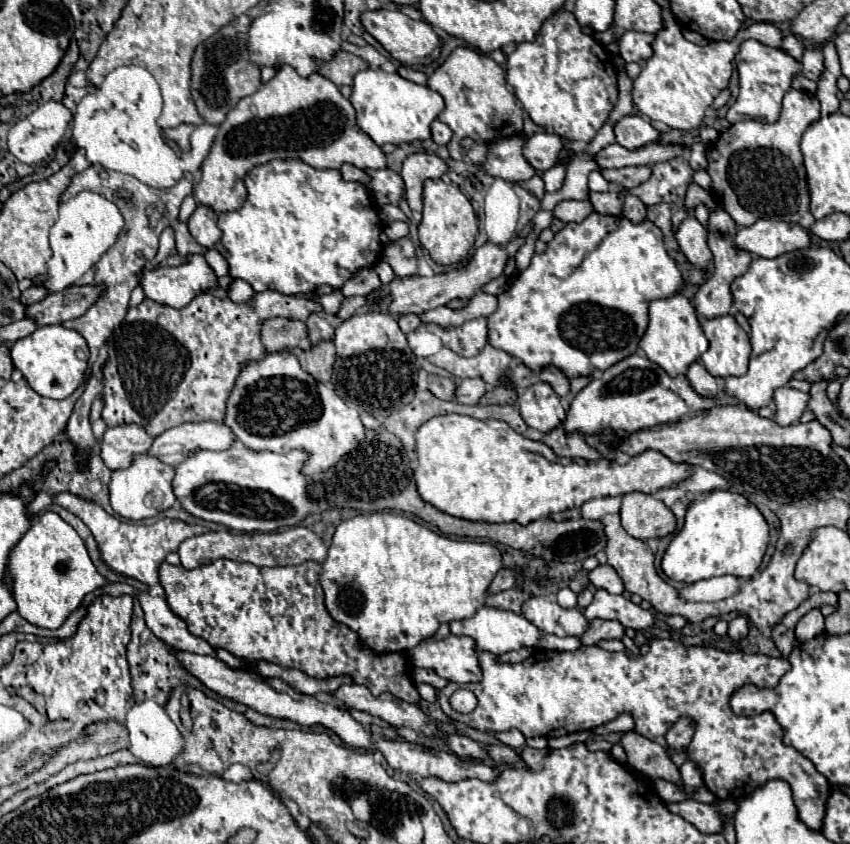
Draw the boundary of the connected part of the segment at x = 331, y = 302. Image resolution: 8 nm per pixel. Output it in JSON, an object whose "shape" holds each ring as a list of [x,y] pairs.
{"shape":[[[337,290],[337,292],[331,292],[331,294],[321,294],[321,296],[313,296],[311,298],[313,302],[321,304],[321,308],[329,314],[335,314],[343,302],[343,294]]]}

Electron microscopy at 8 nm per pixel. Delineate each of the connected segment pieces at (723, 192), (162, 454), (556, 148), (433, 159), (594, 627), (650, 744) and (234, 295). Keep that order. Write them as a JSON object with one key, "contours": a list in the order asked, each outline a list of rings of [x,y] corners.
{"contours":[[[[789,90],[783,98],[783,110],[777,122],[737,122],[709,148],[707,172],[713,180],[715,198],[737,226],[751,226],[757,218],[799,222],[809,212],[809,190],[799,142],[807,126],[817,118],[819,100],[813,94]]],[[[221,422],[181,424],[159,434],[147,454],[175,466],[195,450],[225,450],[233,442],[233,432]]],[[[537,132],[531,138],[527,138],[527,142],[523,144],[521,154],[525,156],[525,160],[537,170],[537,172],[545,172],[551,166],[555,166],[561,148],[567,146],[571,148],[571,142],[561,140],[557,134],[547,134],[547,132]]],[[[417,152],[407,156],[401,168],[401,176],[405,180],[405,192],[407,202],[411,210],[421,210],[421,194],[423,194],[423,182],[425,178],[441,178],[449,170],[447,162],[441,160],[437,154]]],[[[591,620],[589,628],[585,630],[585,634],[581,634],[581,644],[583,646],[593,646],[599,640],[613,640],[613,638],[623,638],[625,628],[621,626],[621,622],[613,622],[613,620]]],[[[627,732],[621,738],[621,746],[627,754],[627,762],[631,768],[647,774],[653,780],[663,778],[681,784],[681,774],[661,744],[639,736],[637,732]]],[[[233,280],[231,284],[229,284],[229,298],[233,300],[233,302],[251,302],[253,300],[253,294],[255,294],[255,290],[245,282],[245,280]]]]}

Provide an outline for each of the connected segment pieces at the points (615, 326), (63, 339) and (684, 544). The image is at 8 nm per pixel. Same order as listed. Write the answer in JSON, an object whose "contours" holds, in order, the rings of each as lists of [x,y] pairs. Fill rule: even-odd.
{"contours":[[[[621,216],[615,218],[615,222],[617,222],[617,228],[615,228],[613,232],[609,232],[609,234],[601,240],[601,244],[599,244],[597,248],[593,248],[593,250],[581,260],[581,264],[579,264],[577,268],[573,268],[573,270],[567,274],[567,278],[559,278],[559,250],[557,250],[557,254],[555,254],[555,250],[549,250],[549,246],[547,246],[547,250],[545,250],[543,254],[535,254],[535,256],[531,258],[531,266],[529,266],[527,270],[519,272],[519,274],[513,278],[511,288],[509,288],[507,292],[499,294],[499,308],[497,308],[497,312],[493,312],[493,314],[487,318],[487,322],[489,322],[489,344],[491,344],[493,348],[505,350],[505,352],[509,352],[511,356],[519,358],[519,360],[521,360],[525,366],[529,366],[531,370],[541,370],[543,366],[557,366],[567,378],[585,376],[585,374],[589,374],[591,366],[597,368],[597,370],[607,370],[609,366],[617,364],[619,360],[623,360],[623,358],[635,354],[637,348],[639,348],[639,340],[643,338],[643,334],[645,334],[645,330],[647,330],[647,324],[649,324],[649,302],[651,302],[651,300],[657,300],[657,298],[671,298],[671,296],[679,294],[679,292],[683,290],[683,276],[681,276],[681,270],[677,268],[677,262],[675,262],[675,260],[669,256],[669,252],[665,250],[661,230],[659,230],[653,222],[645,220],[645,222],[641,222],[641,224],[633,224],[633,222],[629,222],[627,218],[621,218]],[[581,342],[595,342],[595,350],[593,350],[591,354],[587,354],[587,352],[583,350],[585,344],[581,344]]],[[[51,324],[39,326],[33,334],[17,340],[11,346],[9,356],[35,392],[47,398],[67,398],[83,382],[89,348],[81,334],[77,334],[75,330],[69,330],[61,324]]],[[[715,490],[707,498],[691,502],[683,528],[667,546],[661,568],[677,582],[693,584],[697,580],[733,574],[751,578],[759,568],[769,542],[769,524],[763,514],[745,496],[727,490]]]]}

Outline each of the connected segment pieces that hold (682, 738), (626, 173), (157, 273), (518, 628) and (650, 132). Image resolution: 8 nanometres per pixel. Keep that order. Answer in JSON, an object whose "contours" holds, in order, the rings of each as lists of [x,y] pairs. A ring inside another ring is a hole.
{"contours":[[[[681,718],[667,734],[665,734],[665,740],[667,740],[667,748],[673,750],[673,752],[679,752],[683,748],[689,746],[691,738],[693,738],[693,732],[695,732],[695,726],[689,718]]],[[[625,166],[617,170],[601,170],[601,174],[609,184],[617,188],[635,188],[643,184],[645,180],[649,180],[651,168],[649,166]]],[[[193,254],[189,256],[189,264],[183,266],[157,266],[153,270],[143,270],[139,274],[139,284],[147,300],[153,300],[159,306],[183,308],[193,300],[193,296],[197,296],[199,292],[207,292],[211,286],[215,286],[217,278],[207,260],[201,254]]],[[[483,606],[471,618],[453,620],[451,622],[451,634],[473,638],[477,650],[487,650],[487,652],[493,652],[493,654],[505,654],[505,652],[519,650],[519,648],[525,648],[525,646],[535,648],[535,644],[537,644],[537,640],[541,636],[541,630],[537,630],[531,622],[527,622],[525,618],[521,618],[515,612]]],[[[623,116],[615,124],[615,136],[617,144],[621,144],[627,150],[639,150],[647,144],[657,142],[659,132],[641,116]]]]}

